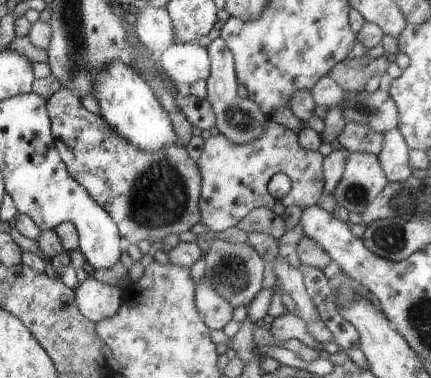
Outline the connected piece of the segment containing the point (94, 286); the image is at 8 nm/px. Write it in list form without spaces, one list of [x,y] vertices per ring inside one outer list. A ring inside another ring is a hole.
[[[92,276],[75,288],[77,307],[95,323],[110,319],[117,314],[122,304],[122,289],[95,280]]]

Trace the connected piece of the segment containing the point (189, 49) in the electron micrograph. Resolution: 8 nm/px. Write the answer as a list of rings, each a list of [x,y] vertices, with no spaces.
[[[174,42],[156,56],[156,64],[160,72],[176,84],[186,82],[191,85],[199,80],[207,80],[212,72],[208,48],[196,43]]]

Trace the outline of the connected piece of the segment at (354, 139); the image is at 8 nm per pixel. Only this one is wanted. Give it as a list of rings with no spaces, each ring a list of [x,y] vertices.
[[[348,123],[336,138],[347,146],[350,152],[372,153],[374,156],[378,156],[383,149],[383,134],[356,123]]]

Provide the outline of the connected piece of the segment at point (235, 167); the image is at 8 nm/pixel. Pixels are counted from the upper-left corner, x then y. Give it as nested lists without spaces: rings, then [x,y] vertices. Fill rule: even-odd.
[[[270,118],[265,122],[263,135],[248,144],[234,144],[223,134],[208,138],[197,162],[202,177],[202,224],[209,231],[220,232],[237,226],[249,212],[260,207],[272,209],[274,204],[282,203],[285,207],[294,205],[303,209],[318,205],[318,199],[325,192],[325,160],[319,151],[302,148],[297,132]],[[278,173],[292,180],[292,190],[283,199],[274,200],[267,184]]]

